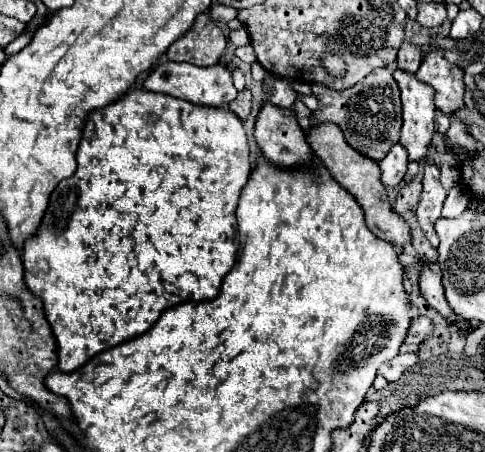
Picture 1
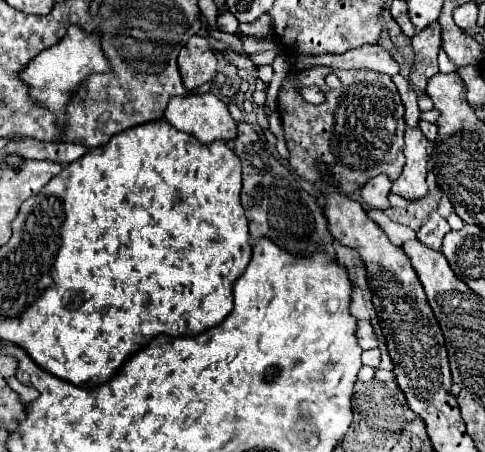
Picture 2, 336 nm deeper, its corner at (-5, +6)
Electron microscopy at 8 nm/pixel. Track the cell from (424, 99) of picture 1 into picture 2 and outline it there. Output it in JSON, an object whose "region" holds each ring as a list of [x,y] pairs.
{"region":[[[406,128],[404,134],[404,156],[406,164],[400,178],[392,184],[392,192],[406,200],[420,200],[428,194],[428,140],[420,128]]]}

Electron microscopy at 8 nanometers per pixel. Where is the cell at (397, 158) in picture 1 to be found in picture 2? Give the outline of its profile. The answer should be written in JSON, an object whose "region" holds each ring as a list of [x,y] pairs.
{"region":[[[380,174],[376,178],[370,178],[370,182],[366,182],[366,186],[362,188],[362,198],[366,200],[366,204],[370,208],[376,208],[376,210],[386,210],[388,208],[388,194],[390,194],[390,188],[392,188],[392,182]]]}

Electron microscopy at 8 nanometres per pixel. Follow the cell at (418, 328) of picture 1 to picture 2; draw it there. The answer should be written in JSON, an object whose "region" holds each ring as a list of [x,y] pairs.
{"region":[[[358,320],[358,326],[356,326],[356,338],[358,338],[358,344],[360,344],[362,350],[370,350],[370,348],[376,348],[376,346],[378,346],[374,328],[370,326],[368,320]]]}

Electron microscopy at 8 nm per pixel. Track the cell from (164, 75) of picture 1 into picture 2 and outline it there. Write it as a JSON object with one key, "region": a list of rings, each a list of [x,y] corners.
{"region":[[[190,94],[186,98],[172,98],[164,120],[176,130],[194,134],[198,142],[212,144],[216,140],[230,142],[236,138],[236,122],[232,120],[224,100],[214,94]]]}

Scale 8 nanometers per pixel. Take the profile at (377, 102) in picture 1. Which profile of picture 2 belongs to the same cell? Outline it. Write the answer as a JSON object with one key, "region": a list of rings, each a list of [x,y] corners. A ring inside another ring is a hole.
{"region":[[[310,68],[300,72],[294,80],[286,78],[280,86],[278,92],[278,114],[284,126],[284,138],[286,138],[286,146],[290,150],[290,166],[296,170],[298,176],[302,176],[304,180],[312,182],[312,184],[320,184],[322,182],[322,164],[328,166],[334,184],[344,192],[354,192],[356,188],[362,188],[370,178],[378,176],[378,174],[386,174],[392,182],[398,178],[398,174],[402,172],[404,166],[404,130],[406,130],[406,122],[404,122],[404,106],[402,100],[398,96],[398,90],[392,82],[392,78],[388,74],[380,74],[380,72],[370,72],[370,70],[336,70],[334,74],[340,78],[340,88],[330,90],[324,82],[326,74],[333,72],[329,68]],[[316,84],[324,94],[326,94],[326,102],[324,104],[308,104],[298,90],[302,86],[312,86]]]}

